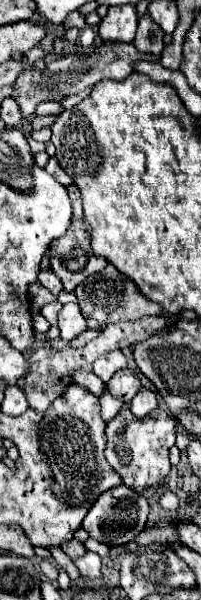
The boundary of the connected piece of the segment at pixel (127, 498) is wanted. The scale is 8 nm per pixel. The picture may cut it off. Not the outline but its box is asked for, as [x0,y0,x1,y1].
[83,484,149,546]

